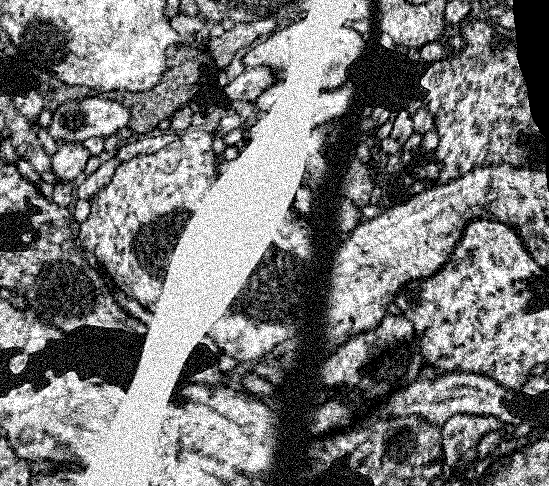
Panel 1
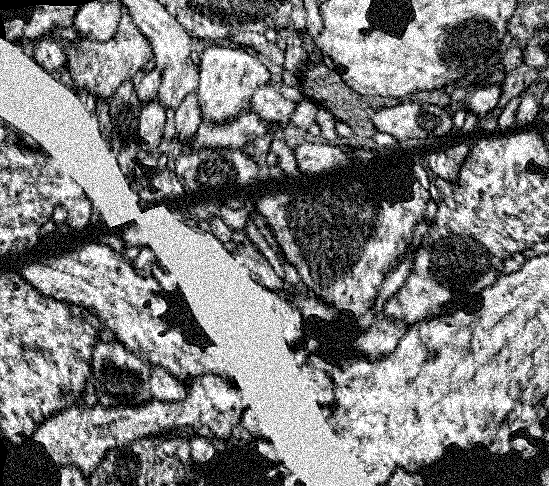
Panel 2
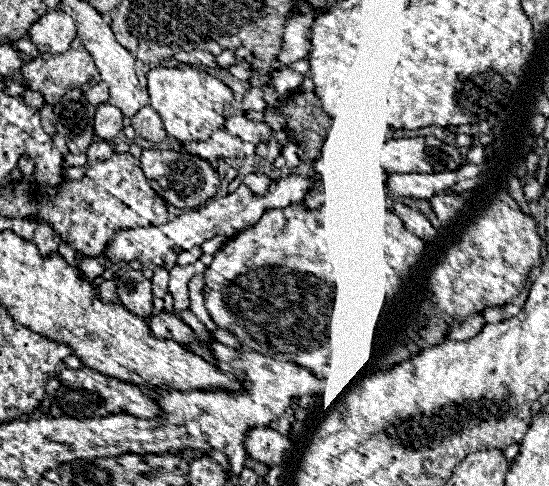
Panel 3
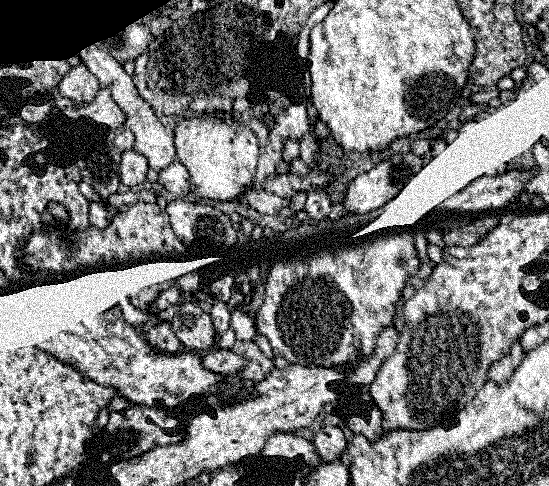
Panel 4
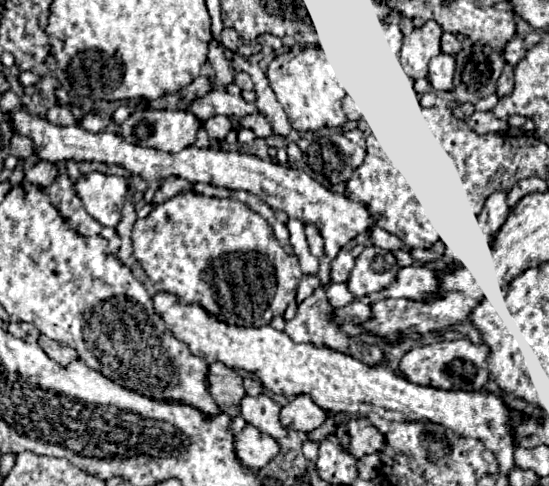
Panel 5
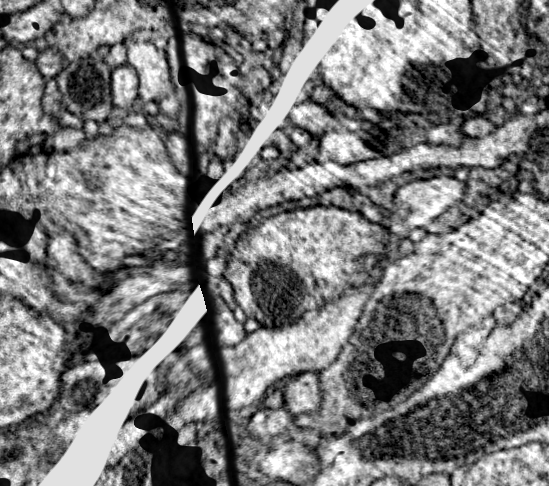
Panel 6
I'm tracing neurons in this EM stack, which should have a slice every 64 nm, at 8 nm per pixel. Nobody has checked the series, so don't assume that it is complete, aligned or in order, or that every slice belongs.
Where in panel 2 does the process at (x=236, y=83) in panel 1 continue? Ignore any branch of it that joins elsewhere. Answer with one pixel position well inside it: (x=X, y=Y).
(x=270, y=104)

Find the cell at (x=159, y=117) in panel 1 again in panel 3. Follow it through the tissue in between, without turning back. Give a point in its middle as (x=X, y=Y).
(x=305, y=121)

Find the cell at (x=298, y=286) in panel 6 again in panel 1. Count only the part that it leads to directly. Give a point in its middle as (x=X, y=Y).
(x=162, y=229)

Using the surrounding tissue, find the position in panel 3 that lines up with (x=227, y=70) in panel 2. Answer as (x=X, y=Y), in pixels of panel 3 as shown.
(x=177, y=88)

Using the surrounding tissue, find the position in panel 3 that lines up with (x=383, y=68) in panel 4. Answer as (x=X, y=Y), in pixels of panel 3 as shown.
(x=439, y=64)

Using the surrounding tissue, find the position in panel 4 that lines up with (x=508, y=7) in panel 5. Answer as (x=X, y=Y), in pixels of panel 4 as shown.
(x=70, y=103)

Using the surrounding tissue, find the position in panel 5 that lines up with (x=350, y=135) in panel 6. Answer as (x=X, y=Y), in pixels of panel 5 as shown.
(x=169, y=124)

